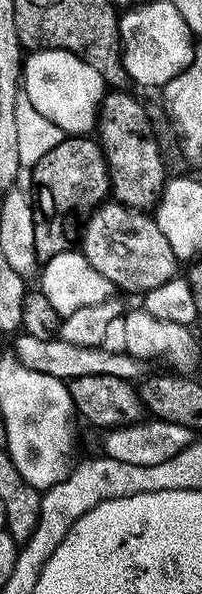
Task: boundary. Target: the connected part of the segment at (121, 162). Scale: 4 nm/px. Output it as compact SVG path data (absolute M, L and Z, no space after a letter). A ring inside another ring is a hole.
M130 91L106 93L96 122L96 137L105 154L105 168L110 168L113 200L130 209L149 210L162 196L168 180L162 149L156 138L149 137L149 133L150 117Z

